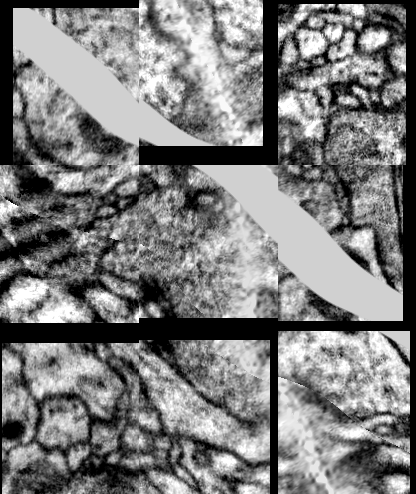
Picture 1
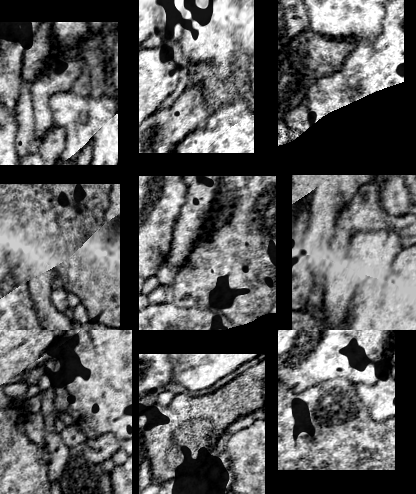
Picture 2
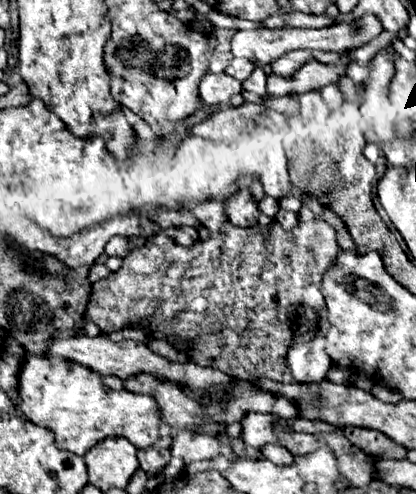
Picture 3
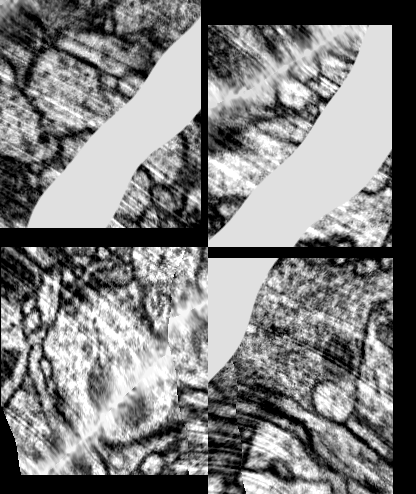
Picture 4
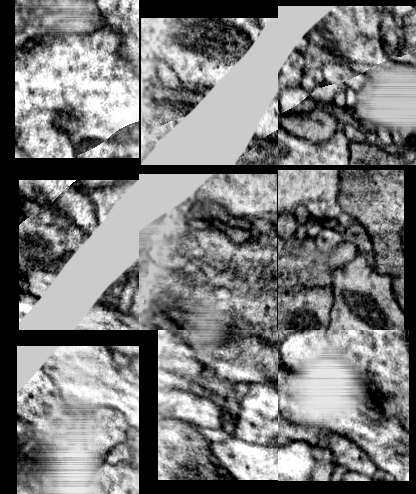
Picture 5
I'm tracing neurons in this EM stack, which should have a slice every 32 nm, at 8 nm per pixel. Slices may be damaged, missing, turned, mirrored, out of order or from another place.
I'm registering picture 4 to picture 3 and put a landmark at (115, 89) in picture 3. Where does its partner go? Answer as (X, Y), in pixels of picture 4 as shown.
(203, 277)

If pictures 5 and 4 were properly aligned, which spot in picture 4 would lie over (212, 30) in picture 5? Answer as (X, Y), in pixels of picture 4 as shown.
(229, 56)

